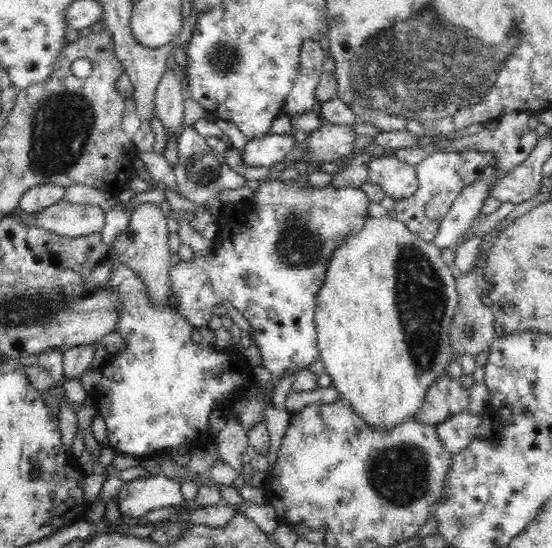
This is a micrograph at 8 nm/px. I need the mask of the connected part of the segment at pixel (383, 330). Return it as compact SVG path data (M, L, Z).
M384 215L370 217L363 222L363 227L355 235L350 235L337 246L332 253L322 288L318 291L315 308L315 325L317 326L317 345L320 349L320 358L324 363L324 372L330 375L332 385L338 390L338 399L350 405L358 417L364 419L372 429L391 429L406 419L416 419L416 413L424 402L429 386L445 374L446 365L452 362L453 353L449 339L449 328L459 309L460 298L457 293L457 272L442 261L442 249L433 241L424 241L406 226L402 219Z

